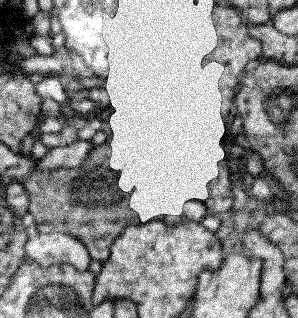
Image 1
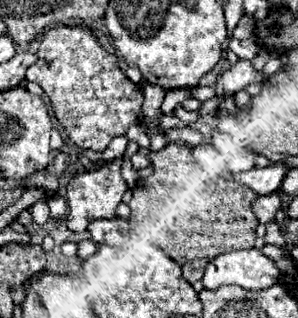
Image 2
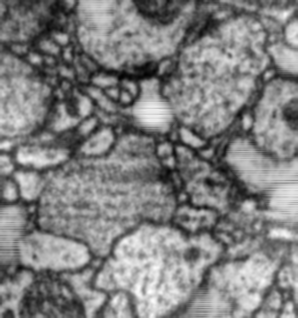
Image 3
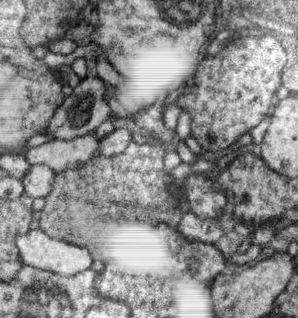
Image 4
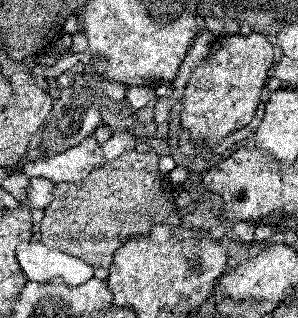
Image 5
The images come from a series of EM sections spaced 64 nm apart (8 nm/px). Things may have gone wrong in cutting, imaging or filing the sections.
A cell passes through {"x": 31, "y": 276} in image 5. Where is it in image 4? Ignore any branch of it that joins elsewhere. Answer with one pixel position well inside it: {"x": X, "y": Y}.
{"x": 37, "y": 250}

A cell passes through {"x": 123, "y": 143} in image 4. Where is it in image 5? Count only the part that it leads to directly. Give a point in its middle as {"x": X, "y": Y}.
{"x": 121, "y": 143}

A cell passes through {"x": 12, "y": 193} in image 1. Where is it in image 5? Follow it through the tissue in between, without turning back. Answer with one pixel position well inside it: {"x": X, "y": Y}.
{"x": 41, "y": 191}

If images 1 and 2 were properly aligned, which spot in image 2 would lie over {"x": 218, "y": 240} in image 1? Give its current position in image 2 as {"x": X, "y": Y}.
{"x": 86, "y": 265}

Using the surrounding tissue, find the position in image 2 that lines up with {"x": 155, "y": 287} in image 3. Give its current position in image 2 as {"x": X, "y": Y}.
{"x": 136, "y": 308}

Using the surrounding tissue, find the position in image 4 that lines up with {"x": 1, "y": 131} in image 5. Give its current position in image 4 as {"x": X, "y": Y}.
{"x": 10, "y": 114}

